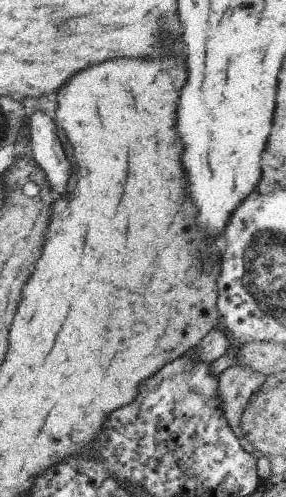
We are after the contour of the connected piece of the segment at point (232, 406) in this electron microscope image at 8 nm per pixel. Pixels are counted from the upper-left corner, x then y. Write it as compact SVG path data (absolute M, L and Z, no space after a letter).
M240 364L226 368L217 377L216 393L221 398L223 418L238 439L243 438L239 428L240 418L254 390L258 389L264 381L263 375Z

